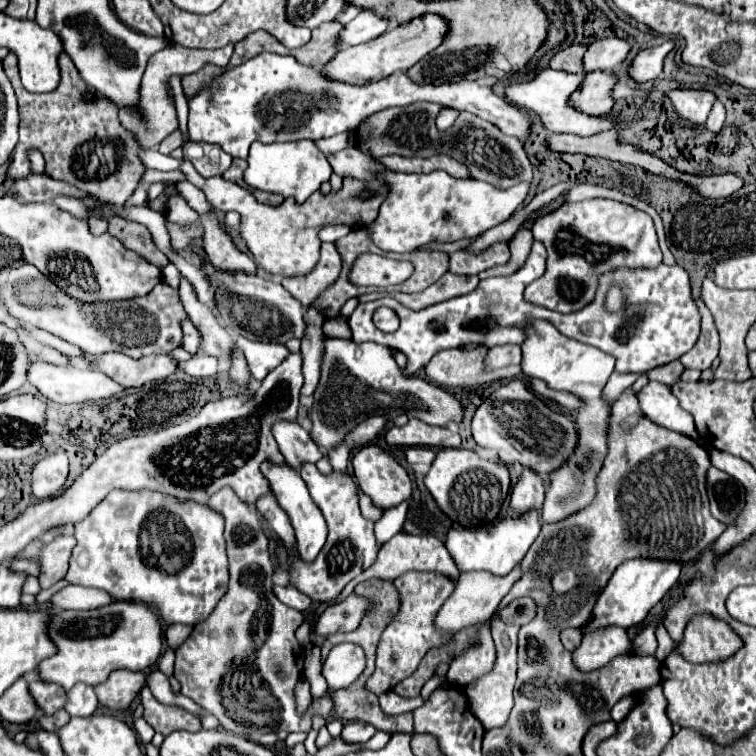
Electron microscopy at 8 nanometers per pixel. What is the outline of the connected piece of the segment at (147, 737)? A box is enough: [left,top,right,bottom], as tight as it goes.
[135,718,153,744]

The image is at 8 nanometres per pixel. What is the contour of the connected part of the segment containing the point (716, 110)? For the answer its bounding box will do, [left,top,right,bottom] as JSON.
[705,100,725,132]

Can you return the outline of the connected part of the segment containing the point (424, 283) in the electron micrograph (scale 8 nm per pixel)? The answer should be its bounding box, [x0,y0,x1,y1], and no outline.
[397,250,449,292]

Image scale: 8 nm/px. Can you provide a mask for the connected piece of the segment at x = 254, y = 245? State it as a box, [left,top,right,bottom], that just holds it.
[180,158,389,276]

